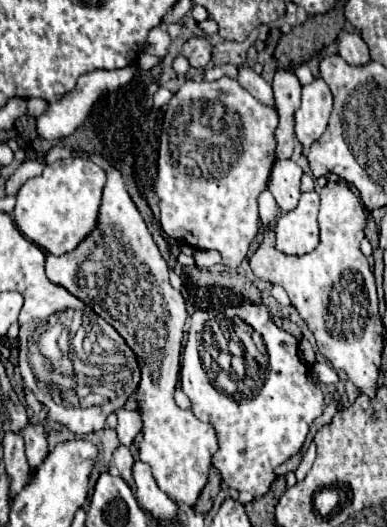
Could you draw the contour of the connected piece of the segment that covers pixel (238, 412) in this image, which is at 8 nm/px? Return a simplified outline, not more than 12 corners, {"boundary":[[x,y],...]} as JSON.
{"boundary":[[247,303],[269,377],[253,401],[209,383],[183,349],[181,389],[211,423],[213,467],[261,497],[323,413],[299,341]]}

